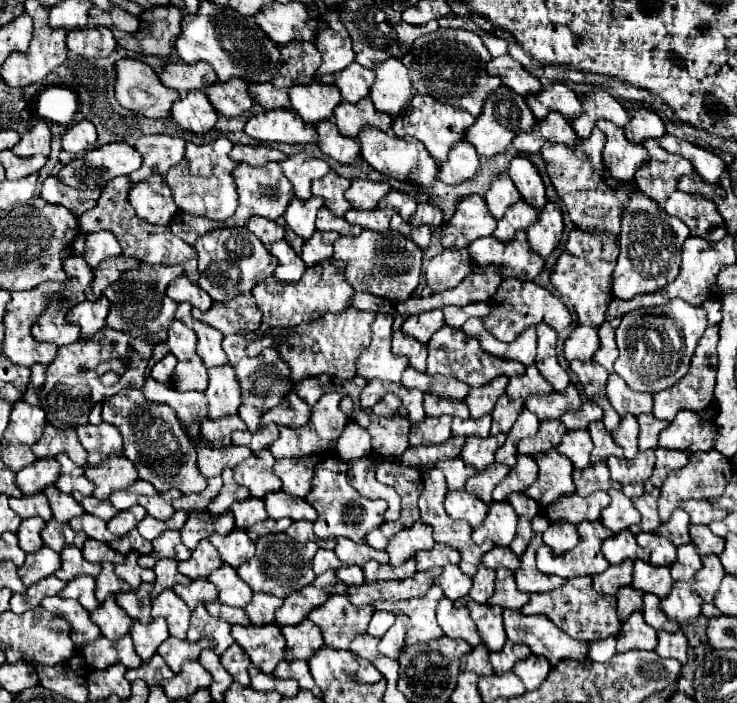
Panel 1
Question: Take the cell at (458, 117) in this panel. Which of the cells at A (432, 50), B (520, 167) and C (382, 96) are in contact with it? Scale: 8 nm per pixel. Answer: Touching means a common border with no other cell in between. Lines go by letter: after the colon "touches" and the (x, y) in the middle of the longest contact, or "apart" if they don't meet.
A: touches (446, 104)
B: apart
C: touches (406, 108)

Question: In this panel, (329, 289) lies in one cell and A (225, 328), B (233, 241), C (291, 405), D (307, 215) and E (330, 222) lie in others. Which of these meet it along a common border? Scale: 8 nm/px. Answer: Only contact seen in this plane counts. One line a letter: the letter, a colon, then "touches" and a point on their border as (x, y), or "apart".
A: touches (261, 314)
B: touches (261, 282)
C: apart
D: apart
E: apart

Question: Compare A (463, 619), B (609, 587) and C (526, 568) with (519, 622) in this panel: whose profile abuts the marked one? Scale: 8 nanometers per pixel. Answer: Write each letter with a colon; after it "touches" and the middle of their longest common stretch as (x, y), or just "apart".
A: apart
B: apart
C: apart

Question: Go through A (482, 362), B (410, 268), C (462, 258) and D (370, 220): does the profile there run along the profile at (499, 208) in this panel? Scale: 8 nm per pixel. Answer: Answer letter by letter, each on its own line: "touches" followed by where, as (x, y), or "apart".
A: apart
B: apart
C: apart
D: apart

